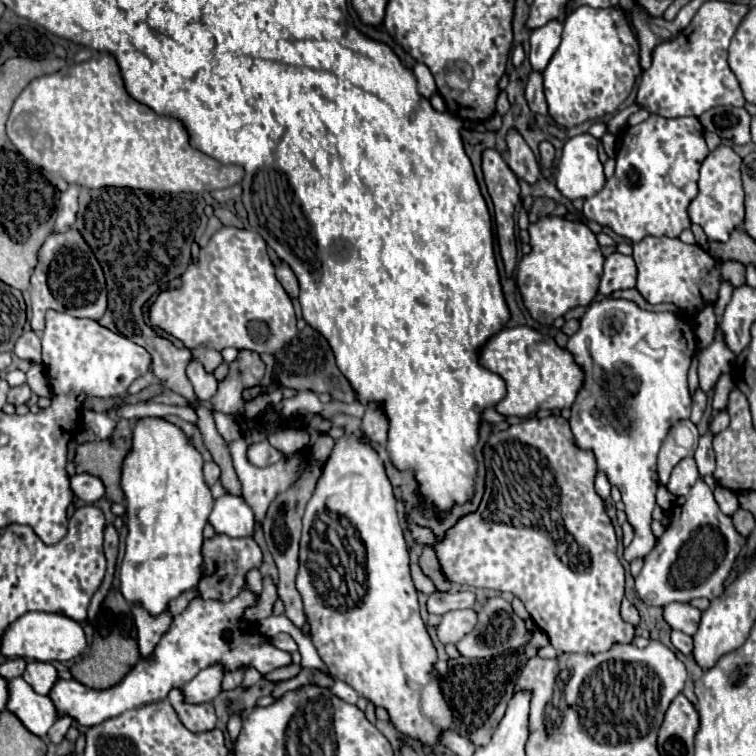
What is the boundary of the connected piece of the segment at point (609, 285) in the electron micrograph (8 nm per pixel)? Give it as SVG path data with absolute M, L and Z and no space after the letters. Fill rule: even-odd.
M612 252L610 256L606 256L600 294L608 296L616 290L634 288L634 284L636 284L636 266L632 256L624 256L620 252Z

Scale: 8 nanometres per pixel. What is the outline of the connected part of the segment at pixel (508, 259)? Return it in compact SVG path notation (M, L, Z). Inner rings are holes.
M486 150L482 154L482 172L494 202L496 236L500 244L500 256L504 260L506 276L512 278L516 268L516 242L514 242L514 206L518 202L520 186L516 174L508 168L504 158L496 150Z

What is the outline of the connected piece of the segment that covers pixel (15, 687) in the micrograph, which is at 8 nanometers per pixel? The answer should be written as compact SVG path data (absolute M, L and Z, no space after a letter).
M24 678L8 680L10 684L10 700L6 704L6 710L16 714L20 722L36 736L46 738L46 732L56 720L54 704L48 696L42 696L30 688L30 684L24 682Z

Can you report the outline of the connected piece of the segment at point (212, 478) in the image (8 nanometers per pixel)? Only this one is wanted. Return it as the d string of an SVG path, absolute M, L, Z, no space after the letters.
M214 460L206 462L206 464L204 464L204 480L206 480L206 484L212 486L218 478L220 478L220 468L218 468L218 464L214 464Z

